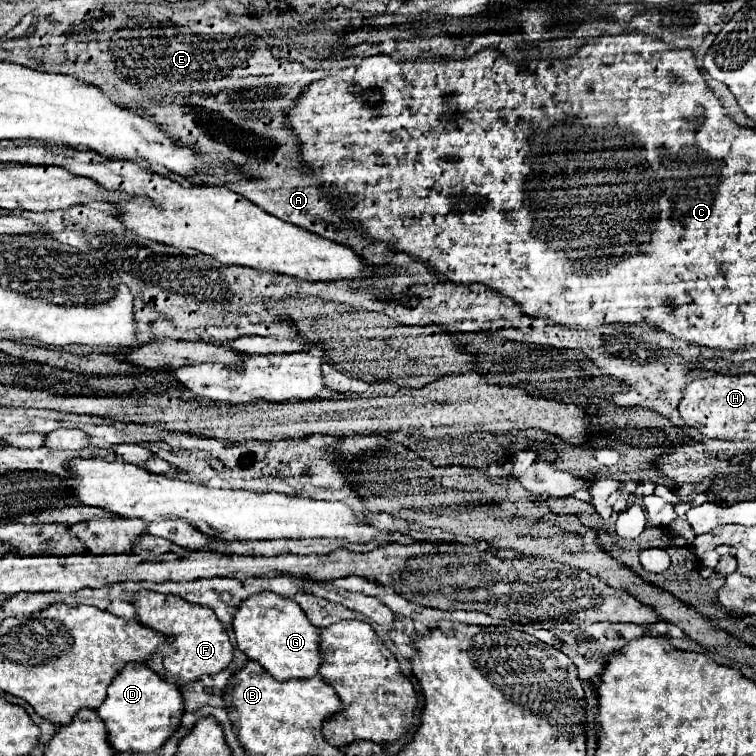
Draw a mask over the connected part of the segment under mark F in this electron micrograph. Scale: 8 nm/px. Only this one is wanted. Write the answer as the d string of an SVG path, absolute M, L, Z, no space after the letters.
M139 590L133 594L133 606L139 616L139 622L147 628L153 628L171 642L165 642L157 648L157 652L147 660L147 666L163 680L175 684L175 686L185 686L189 682L199 680L201 676L217 674L223 668L227 668L233 660L233 646L229 642L229 636L223 628L223 624L217 620L211 608L191 604L179 596L173 594L157 594L149 590Z

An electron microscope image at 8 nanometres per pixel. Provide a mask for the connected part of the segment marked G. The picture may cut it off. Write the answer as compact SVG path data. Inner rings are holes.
M259 592L243 600L233 614L233 632L237 648L259 662L275 680L285 682L293 678L311 678L319 672L319 628L315 628L297 602L273 592Z

